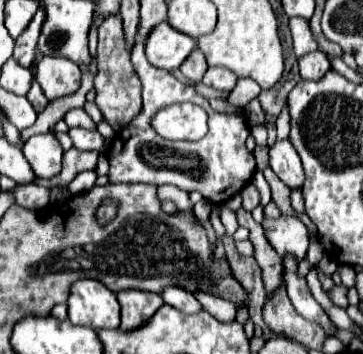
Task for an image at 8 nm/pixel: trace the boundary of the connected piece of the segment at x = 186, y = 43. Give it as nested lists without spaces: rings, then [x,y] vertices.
[[[160,22],[160,26],[152,28],[152,34],[148,34],[144,46],[152,66],[176,70],[196,48],[196,40],[182,32],[176,32],[168,22]]]

